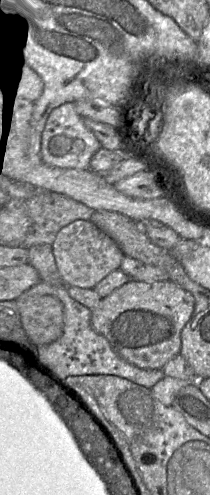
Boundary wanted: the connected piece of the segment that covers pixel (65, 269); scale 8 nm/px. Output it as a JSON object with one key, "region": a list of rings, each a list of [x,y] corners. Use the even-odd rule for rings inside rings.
{"region":[[[75,220],[55,235],[51,250],[59,273],[58,283],[68,287],[92,288],[112,271],[119,269],[123,252],[91,221]]]}

